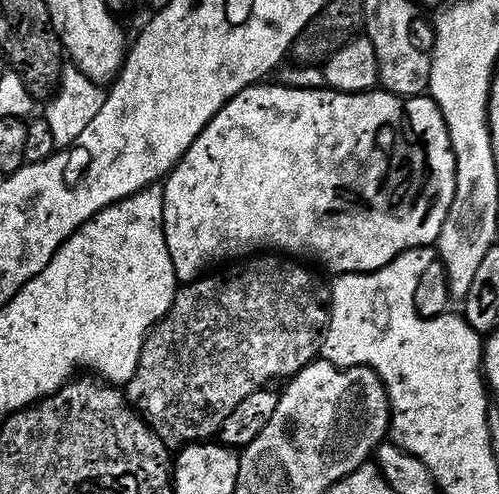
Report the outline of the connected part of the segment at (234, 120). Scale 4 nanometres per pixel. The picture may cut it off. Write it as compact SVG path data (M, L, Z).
M269 84L249 86L231 99L211 120L211 124L207 124L195 144L191 144L189 151L164 179L165 235L171 260L175 264L178 283L195 282L206 272L230 260L241 260L246 256L256 255L260 246L266 246L269 249L266 251L280 252L297 260L318 262L319 265L326 266L333 276L340 276L369 274L372 270L382 270L384 266L395 261L404 250L413 250L416 246L433 246L436 243L443 232L447 212L451 212L451 204L455 200L457 161L449 129L443 120L443 112L432 97L396 98L394 94L387 94L380 88L374 88L364 94L340 94L337 90L328 88L296 90L293 86L265 85Z

